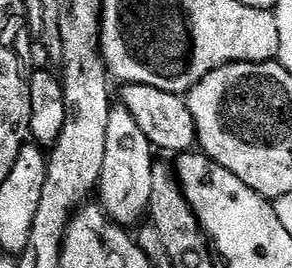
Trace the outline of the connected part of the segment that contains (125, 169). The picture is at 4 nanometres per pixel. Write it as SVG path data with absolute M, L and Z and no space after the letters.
M121 105L111 106L108 113L108 142L104 145L104 169L96 195L102 198L102 210L120 227L130 229L133 223L141 224L141 219L147 218L152 197L152 169L156 162L156 155L153 154L155 152L148 137L144 137L132 113Z

